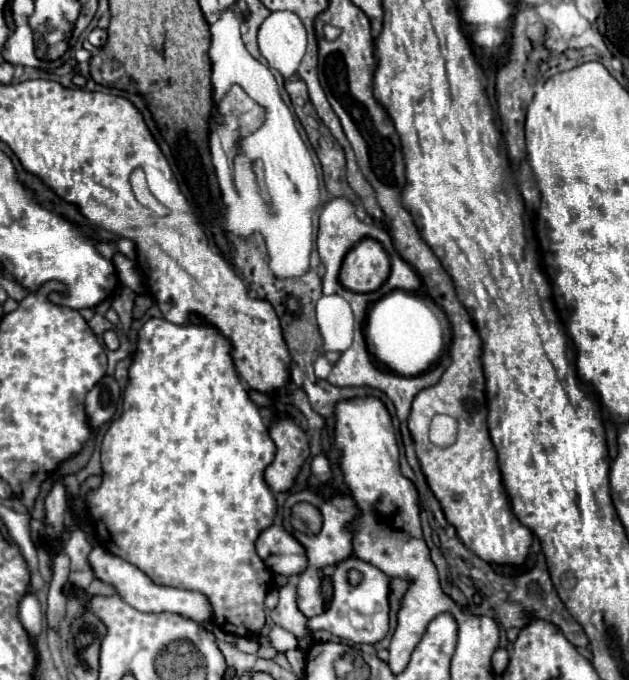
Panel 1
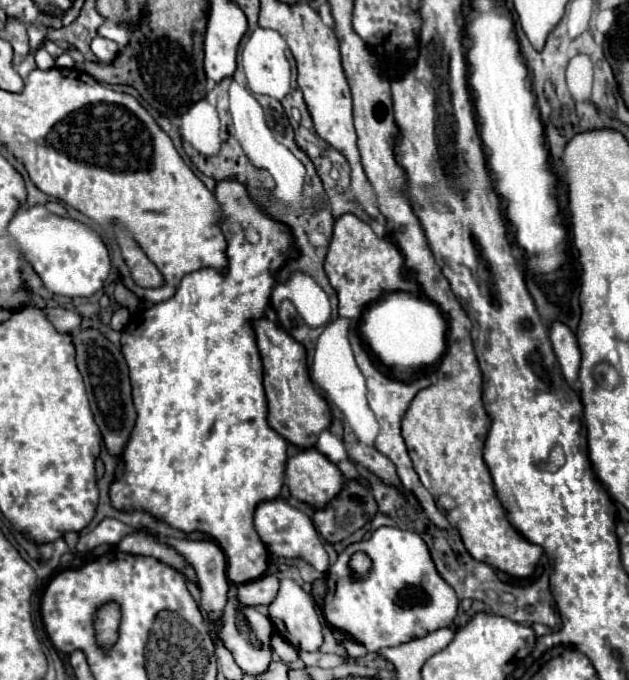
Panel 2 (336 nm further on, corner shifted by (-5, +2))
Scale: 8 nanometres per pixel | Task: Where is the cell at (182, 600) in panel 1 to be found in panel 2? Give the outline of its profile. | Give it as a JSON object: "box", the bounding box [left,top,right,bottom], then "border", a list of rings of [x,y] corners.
{"box":[239,575,277,605],"border":[[[265,575],[257,581],[249,581],[245,585],[239,585],[239,601],[243,605],[269,605],[277,595],[277,575]]]}

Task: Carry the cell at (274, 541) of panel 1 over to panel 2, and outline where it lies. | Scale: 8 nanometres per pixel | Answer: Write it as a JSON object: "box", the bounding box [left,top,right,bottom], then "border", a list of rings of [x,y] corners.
{"box":[255,499,329,575],"border":[[[271,499],[271,501],[259,503],[257,509],[255,509],[255,529],[257,529],[259,537],[261,537],[261,541],[267,545],[267,549],[273,555],[287,557],[287,559],[301,557],[307,563],[311,563],[321,575],[327,573],[329,557],[327,557],[327,551],[323,549],[323,543],[321,543],[317,531],[313,529],[311,519],[303,511],[291,507],[287,501]]]}

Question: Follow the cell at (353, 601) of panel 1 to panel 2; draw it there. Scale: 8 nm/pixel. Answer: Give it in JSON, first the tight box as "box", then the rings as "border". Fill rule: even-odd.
{"box":[323,527,459,653],"border":[[[379,527],[367,541],[349,545],[327,571],[327,597],[323,615],[331,627],[349,633],[371,653],[381,647],[399,647],[421,639],[437,629],[451,627],[459,599],[437,573],[425,541],[399,527]],[[363,551],[371,559],[371,569],[363,579],[351,579],[351,555]]]}

